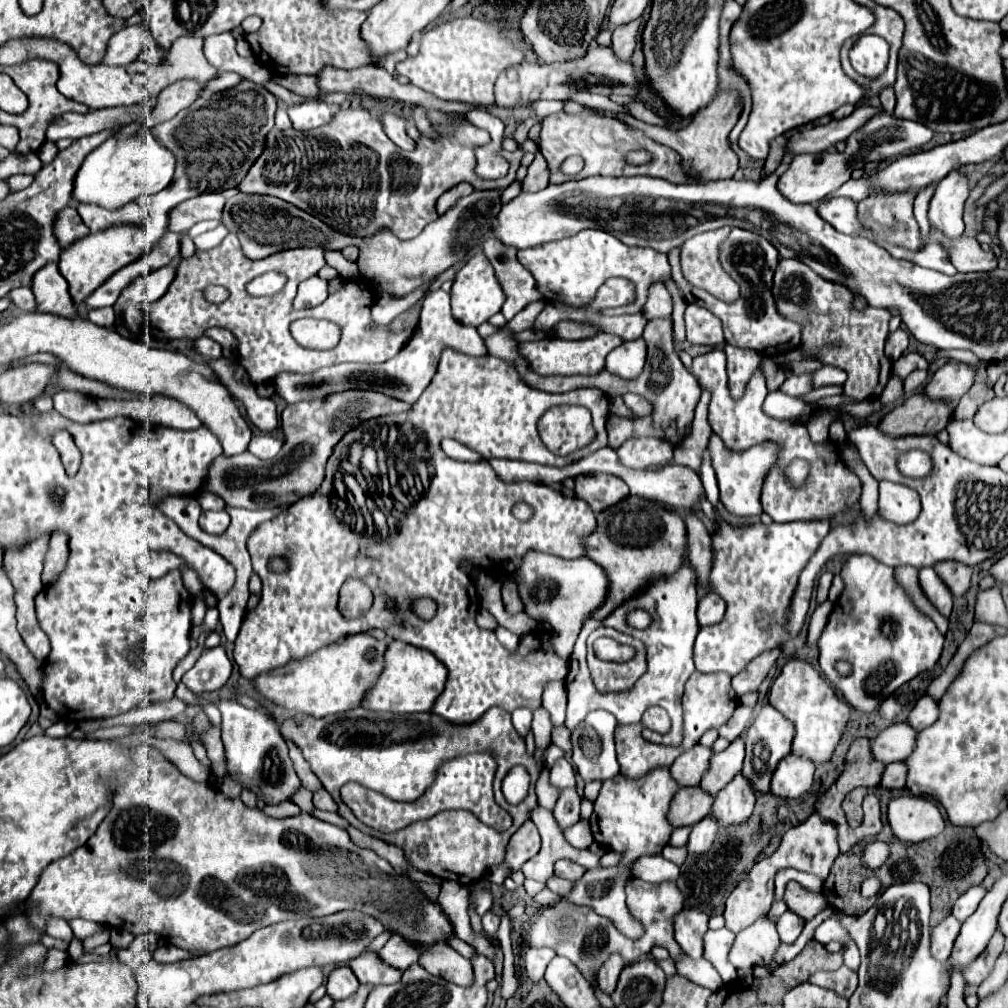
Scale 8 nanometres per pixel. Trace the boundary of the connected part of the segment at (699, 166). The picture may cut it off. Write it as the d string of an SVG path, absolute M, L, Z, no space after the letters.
M722 92L722 94L716 94L716 98L704 108L700 110L694 118L692 118L692 124L688 124L686 128L680 128L680 130L668 130L668 128L660 128L660 126L652 126L652 124L646 124L630 114L614 113L608 110L588 108L588 106L582 106L578 102L568 102L566 112L584 112L584 110L594 110L607 116L618 118L628 126L632 128L640 128L644 130L644 134L648 134L648 138L676 150L680 154L680 160L682 160L682 168L692 172L694 178L702 178L702 180L720 180L720 178L732 178L734 172L738 170L738 156L732 152L730 148L730 142L728 142L728 134L730 130L734 128L734 124L738 122L738 116L740 116L740 100L738 100L738 94L736 92Z

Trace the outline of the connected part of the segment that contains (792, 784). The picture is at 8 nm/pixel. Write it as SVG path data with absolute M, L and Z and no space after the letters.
M788 754L778 762L776 772L772 774L770 788L776 796L800 798L812 788L812 782L814 782L814 762L804 756Z

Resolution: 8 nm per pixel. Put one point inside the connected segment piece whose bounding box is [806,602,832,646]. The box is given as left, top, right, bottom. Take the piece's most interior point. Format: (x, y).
(820, 617)

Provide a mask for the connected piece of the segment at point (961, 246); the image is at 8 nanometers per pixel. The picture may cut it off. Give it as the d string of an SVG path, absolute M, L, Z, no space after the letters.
M932 230L930 238L950 248L950 260L958 272L990 272L998 266L994 252L982 250L976 238L962 236L958 240L948 240L942 238L942 234L938 234L936 230Z

